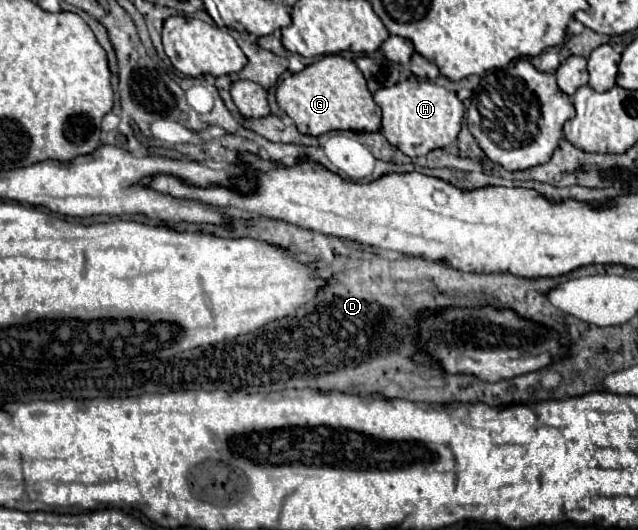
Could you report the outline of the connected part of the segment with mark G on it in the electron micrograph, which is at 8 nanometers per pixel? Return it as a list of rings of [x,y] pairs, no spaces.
[[[326,55],[324,59],[304,67],[300,73],[286,77],[276,91],[280,109],[296,123],[300,133],[322,135],[328,131],[378,131],[380,107],[374,103],[366,87],[366,79],[354,61],[340,55]]]

